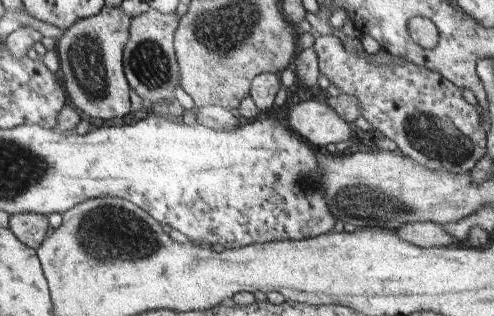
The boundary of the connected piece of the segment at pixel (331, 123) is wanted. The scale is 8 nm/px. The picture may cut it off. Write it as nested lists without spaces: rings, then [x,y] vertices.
[[[303,100],[291,105],[287,114],[288,126],[312,146],[322,151],[331,144],[354,140],[353,127],[343,120],[329,104],[321,100]]]

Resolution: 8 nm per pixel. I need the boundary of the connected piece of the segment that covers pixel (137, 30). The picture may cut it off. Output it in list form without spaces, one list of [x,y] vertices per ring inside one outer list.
[[[149,9],[143,16],[132,18],[132,35],[124,52],[124,69],[131,88],[145,105],[175,103],[175,90],[181,86],[175,35],[181,16]]]

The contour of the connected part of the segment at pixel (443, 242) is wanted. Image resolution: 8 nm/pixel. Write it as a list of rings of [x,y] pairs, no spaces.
[[[411,222],[401,224],[401,228],[392,230],[401,240],[421,248],[444,247],[453,244],[452,236],[443,227],[431,222]]]

